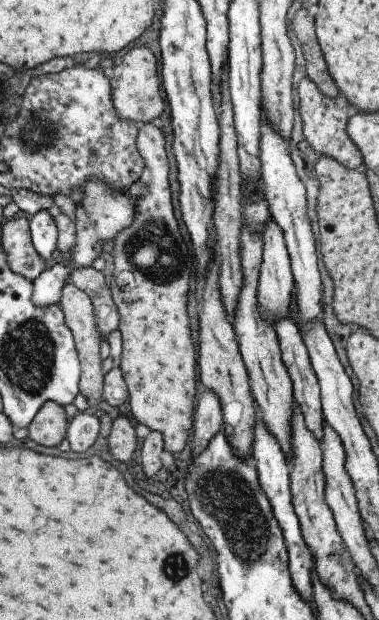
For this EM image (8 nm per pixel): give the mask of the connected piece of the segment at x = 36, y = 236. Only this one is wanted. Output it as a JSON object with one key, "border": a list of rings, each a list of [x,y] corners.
{"border":[[[47,210],[37,211],[29,217],[30,240],[35,251],[46,261],[56,248],[56,225]]]}

